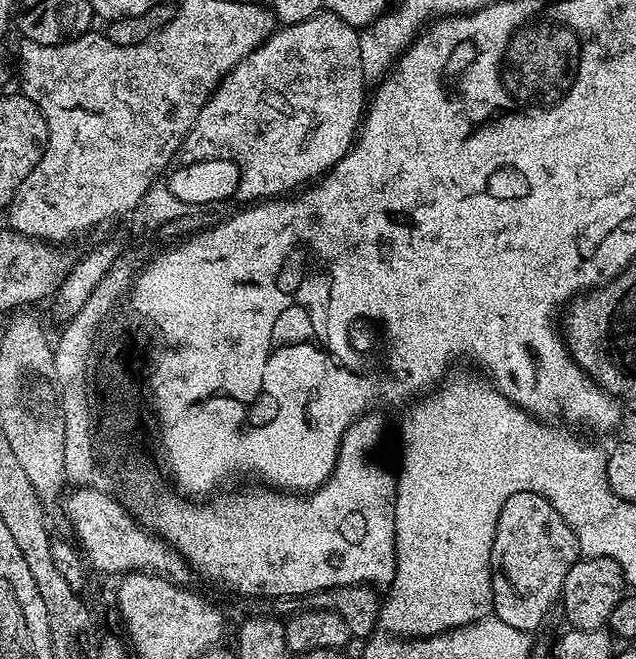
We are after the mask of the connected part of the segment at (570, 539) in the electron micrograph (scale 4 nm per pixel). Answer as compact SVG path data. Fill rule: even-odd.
M519 492L514 498L506 498L506 506L502 506L502 514L496 523L496 533L492 543L492 603L491 611L506 626L514 626L514 630L532 634L544 620L544 612L552 608L552 603L561 599L566 574L573 564L581 559L580 547L574 538L574 530L550 506L545 496L537 492Z

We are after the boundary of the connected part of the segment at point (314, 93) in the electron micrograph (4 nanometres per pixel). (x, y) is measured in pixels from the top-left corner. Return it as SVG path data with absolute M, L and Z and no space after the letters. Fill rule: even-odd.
M317 12L308 20L297 24L285 24L277 27L276 31L264 40L252 53L238 66L234 66L223 82L216 87L212 97L202 106L190 134L186 134L184 145L180 147L179 159L184 164L200 163L203 160L229 160L237 164L240 172L240 182L235 190L233 199L240 203L261 201L263 198L274 198L293 191L314 179L322 176L332 169L341 158L348 153L362 123L362 117L366 111L366 92L364 96L364 71L362 70L362 50L360 49L360 32L352 28L342 18L338 18L332 12Z

